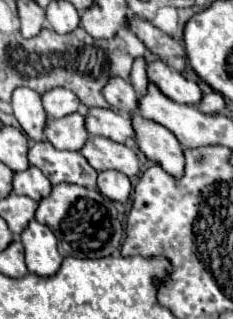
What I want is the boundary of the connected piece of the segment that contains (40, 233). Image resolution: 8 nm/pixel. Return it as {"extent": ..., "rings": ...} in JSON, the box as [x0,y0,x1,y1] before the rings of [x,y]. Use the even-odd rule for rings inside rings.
{"extent":[22,219,62,277],"rings":[[[32,219],[28,229],[22,233],[22,243],[26,249],[26,267],[30,273],[50,277],[60,269],[62,255],[58,253],[54,233],[46,225],[40,225],[36,219]]]}

